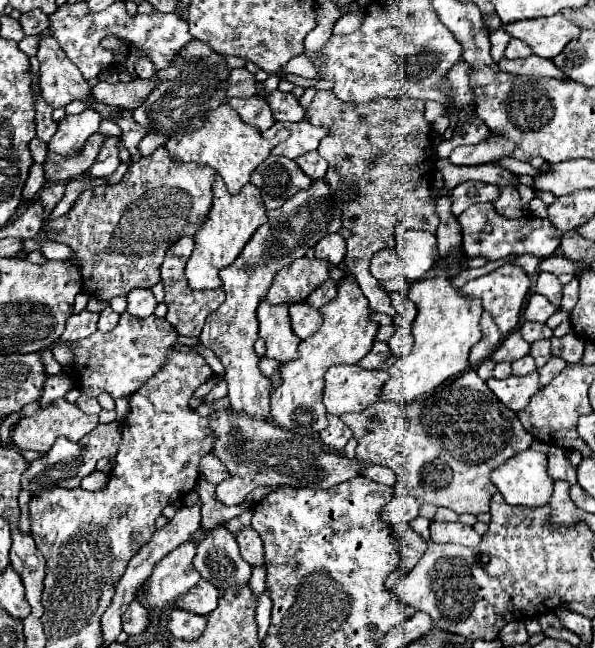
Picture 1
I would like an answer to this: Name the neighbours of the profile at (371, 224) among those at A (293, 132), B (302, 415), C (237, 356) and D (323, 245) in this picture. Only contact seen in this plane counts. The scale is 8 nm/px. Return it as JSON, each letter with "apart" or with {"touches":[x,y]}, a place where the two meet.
{"A":{"touches":[321,139]},"B":{"touches":[361,290]},"C":{"touches":[333,201]},"D":{"touches":[345,252]}}

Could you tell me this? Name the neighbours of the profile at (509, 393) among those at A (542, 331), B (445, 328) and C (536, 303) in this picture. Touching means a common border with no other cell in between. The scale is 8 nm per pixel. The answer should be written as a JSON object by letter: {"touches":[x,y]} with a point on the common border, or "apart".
{"A":"apart","B":"apart","C":"apart"}

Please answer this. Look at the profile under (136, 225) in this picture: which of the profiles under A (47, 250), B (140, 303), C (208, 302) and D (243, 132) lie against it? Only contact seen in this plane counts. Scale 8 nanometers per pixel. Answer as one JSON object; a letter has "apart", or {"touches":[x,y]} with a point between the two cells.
{"A":{"touches":[65,244]},"B":{"touches":[138,287]},"C":{"touches":[167,251]},"D":{"touches":[189,162]}}

